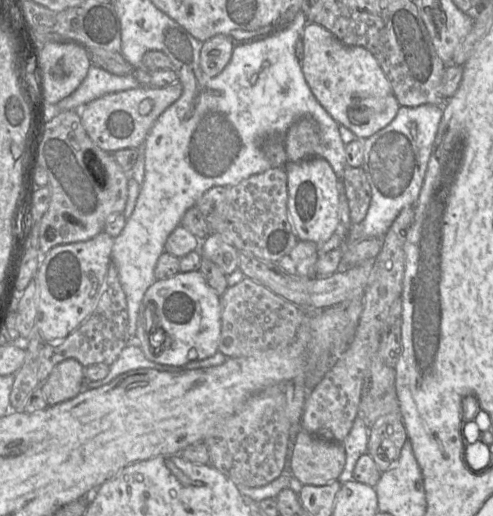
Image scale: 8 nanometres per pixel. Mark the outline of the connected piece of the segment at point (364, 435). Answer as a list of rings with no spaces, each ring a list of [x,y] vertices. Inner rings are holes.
[[[357,415],[350,432],[342,441],[345,449],[345,466],[341,472],[338,480],[340,483],[353,479],[353,469],[359,457],[367,453],[369,428],[364,420]]]

